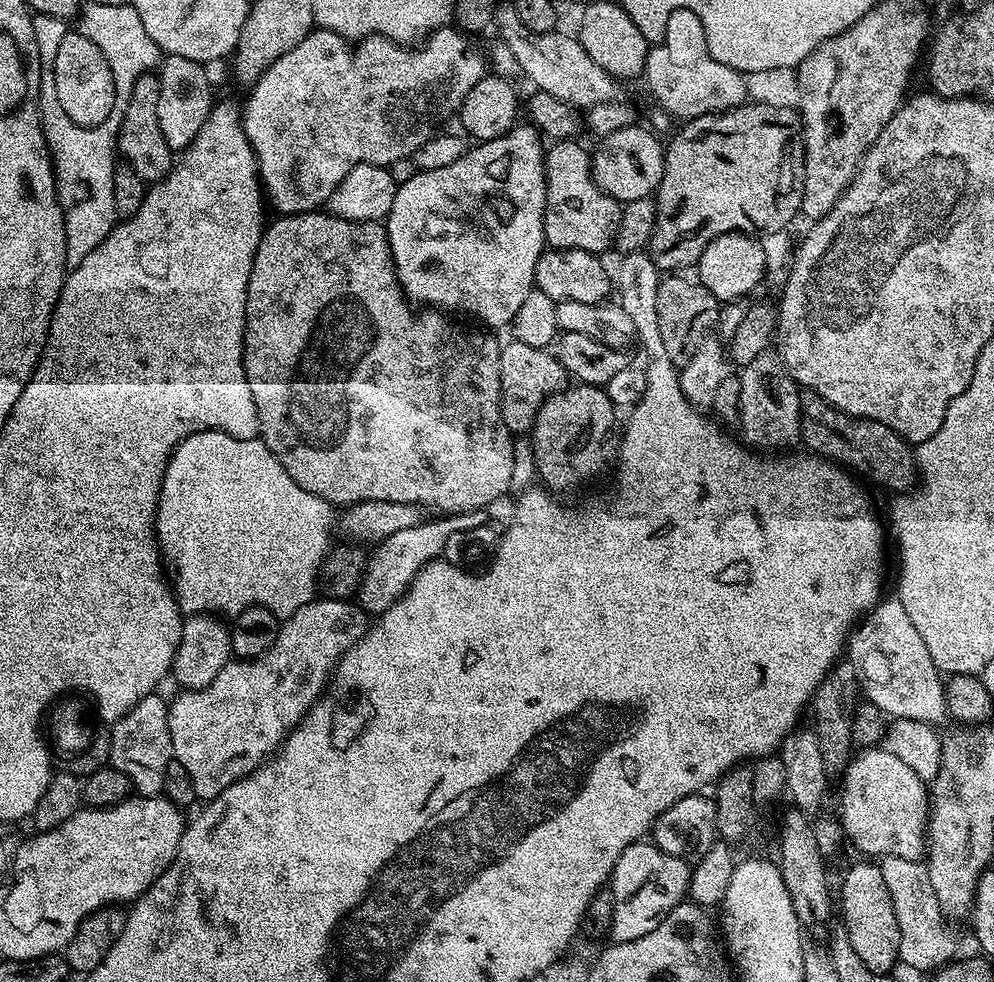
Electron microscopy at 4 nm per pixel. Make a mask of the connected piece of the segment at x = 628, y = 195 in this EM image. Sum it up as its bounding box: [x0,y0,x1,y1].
[591,127,666,202]

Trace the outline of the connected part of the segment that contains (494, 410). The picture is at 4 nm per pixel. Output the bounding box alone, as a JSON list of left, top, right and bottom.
[244,210,516,514]

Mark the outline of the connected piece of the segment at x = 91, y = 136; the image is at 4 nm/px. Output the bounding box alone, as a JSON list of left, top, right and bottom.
[32,15,118,269]

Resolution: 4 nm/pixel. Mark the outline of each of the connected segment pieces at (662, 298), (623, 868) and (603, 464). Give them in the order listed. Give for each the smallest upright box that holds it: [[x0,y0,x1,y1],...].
[[658,274,721,369],[610,842,689,944],[532,383,618,494]]

